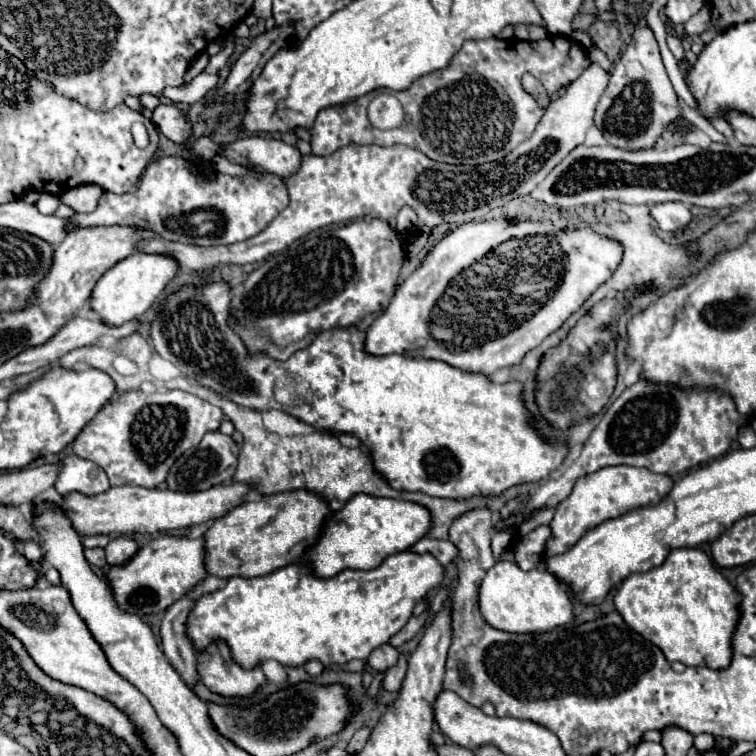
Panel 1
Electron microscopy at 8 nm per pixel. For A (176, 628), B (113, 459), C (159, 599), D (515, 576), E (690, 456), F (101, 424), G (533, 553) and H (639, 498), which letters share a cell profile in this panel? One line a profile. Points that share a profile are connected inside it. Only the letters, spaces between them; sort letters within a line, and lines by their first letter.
A
B F
C
D
E
G
H

